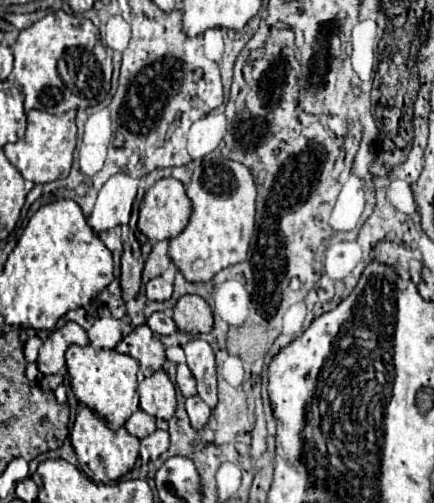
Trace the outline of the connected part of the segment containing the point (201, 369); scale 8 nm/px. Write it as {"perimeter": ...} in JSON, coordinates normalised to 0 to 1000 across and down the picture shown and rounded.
{"perimeter":[[[438,676],[424,688],[433,732],[442,736],[456,767],[456,787],[493,811],[502,797],[502,757],[493,700],[475,676]]]}

